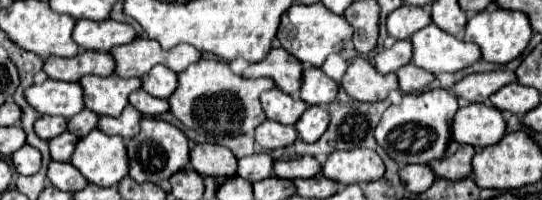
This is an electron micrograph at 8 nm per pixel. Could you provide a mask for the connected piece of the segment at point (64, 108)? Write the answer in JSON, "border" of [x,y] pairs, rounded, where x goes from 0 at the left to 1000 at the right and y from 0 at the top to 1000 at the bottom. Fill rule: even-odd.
{"border":[[[85,395],[74,425],[59,425],[44,455],[44,495],[74,575],[114,575],[122,595],[137,585],[155,545],[155,475],[144,415],[118,415]]]}

